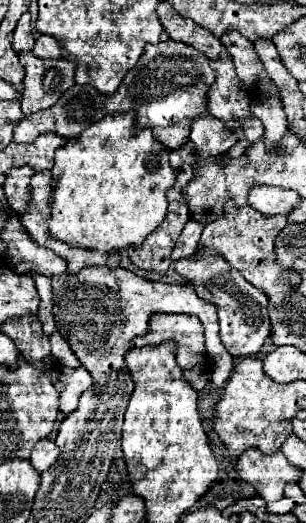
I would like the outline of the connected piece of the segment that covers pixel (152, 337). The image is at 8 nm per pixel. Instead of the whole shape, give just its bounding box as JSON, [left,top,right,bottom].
[137,315,207,369]

